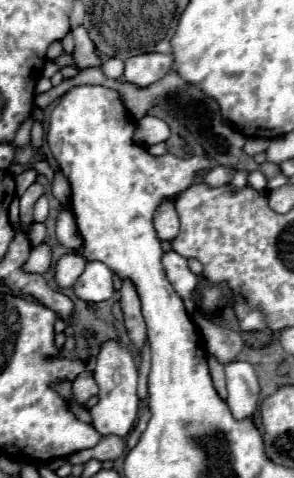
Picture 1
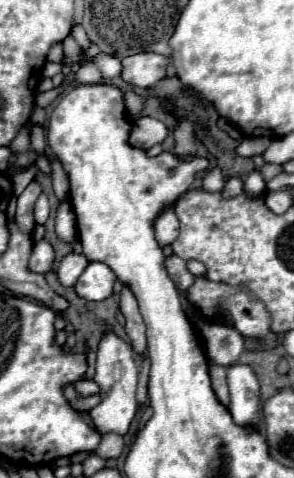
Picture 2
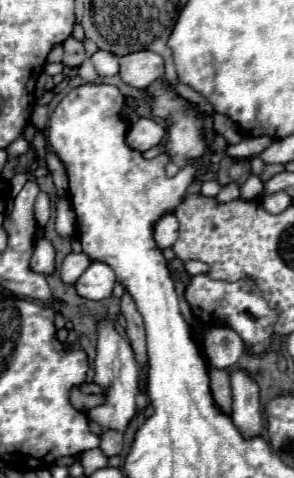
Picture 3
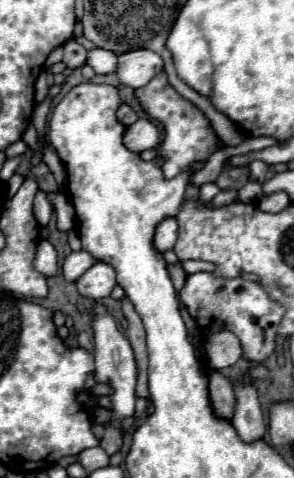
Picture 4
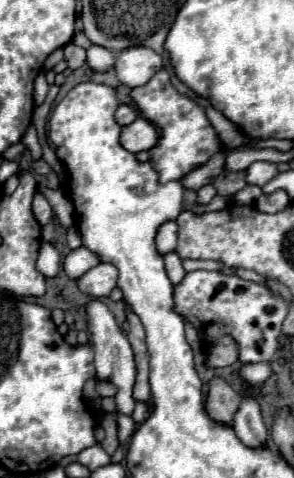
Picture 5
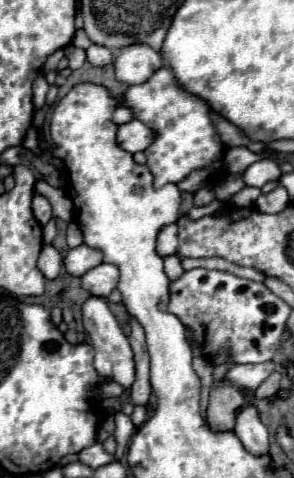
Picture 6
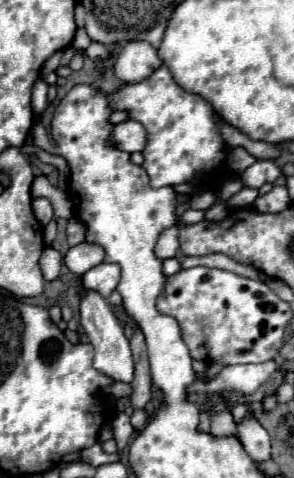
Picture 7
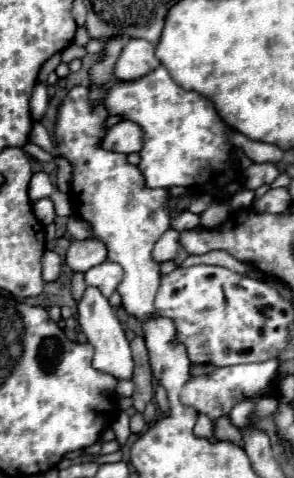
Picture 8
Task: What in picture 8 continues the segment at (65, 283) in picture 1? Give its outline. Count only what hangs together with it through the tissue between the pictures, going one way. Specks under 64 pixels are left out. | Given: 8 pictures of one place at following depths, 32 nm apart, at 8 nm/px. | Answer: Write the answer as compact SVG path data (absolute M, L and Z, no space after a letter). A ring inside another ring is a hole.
M72 240L66 252L66 262L74 272L88 272L92 266L98 266L106 260L108 250L102 240Z

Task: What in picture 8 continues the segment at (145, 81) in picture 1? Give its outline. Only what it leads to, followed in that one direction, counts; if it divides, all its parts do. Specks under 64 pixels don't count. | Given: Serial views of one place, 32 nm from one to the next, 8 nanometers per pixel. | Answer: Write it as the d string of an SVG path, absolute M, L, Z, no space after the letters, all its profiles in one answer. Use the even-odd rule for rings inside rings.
M128 40L114 66L114 76L124 82L138 80L158 66L160 62L154 56L154 44L148 44L148 40Z

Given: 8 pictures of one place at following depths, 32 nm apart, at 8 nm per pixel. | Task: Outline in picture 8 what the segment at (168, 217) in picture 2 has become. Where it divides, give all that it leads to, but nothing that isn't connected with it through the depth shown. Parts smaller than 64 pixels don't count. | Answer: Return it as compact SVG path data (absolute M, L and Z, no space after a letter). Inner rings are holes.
M166 230L164 236L156 242L156 246L152 250L152 258L158 264L164 264L168 260L174 260L176 254L178 254L178 248L180 248L178 238L180 238L180 234L176 230Z

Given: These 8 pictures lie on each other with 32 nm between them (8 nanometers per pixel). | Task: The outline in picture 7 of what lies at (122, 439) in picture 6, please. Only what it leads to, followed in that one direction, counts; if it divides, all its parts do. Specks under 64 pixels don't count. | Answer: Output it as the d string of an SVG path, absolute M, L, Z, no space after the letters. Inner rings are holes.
M118 412L113 419L112 431L114 439L117 443L118 454L121 455L124 448L127 446L129 439L134 433L134 429L130 424L130 416L126 416L124 412Z

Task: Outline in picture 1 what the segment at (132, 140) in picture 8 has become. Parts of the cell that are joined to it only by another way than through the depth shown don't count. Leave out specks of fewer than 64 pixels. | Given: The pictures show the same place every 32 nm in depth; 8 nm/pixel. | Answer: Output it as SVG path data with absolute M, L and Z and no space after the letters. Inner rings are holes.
M144 116L136 122L136 136L132 140L136 140L136 144L140 144L142 148L148 148L152 144L166 142L168 136L170 136L170 128L164 120L154 116Z

